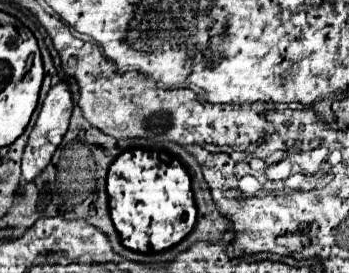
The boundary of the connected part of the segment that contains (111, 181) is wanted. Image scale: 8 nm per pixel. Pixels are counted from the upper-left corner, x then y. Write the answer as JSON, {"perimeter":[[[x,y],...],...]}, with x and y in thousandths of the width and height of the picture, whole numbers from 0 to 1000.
{"perimeter":[[[398,538],[352,553],[312,612],[307,707],[330,839],[341,846],[352,897],[381,919],[450,927],[507,897],[547,853],[564,802],[542,626],[501,575],[479,590],[461,582],[456,553]]]}

